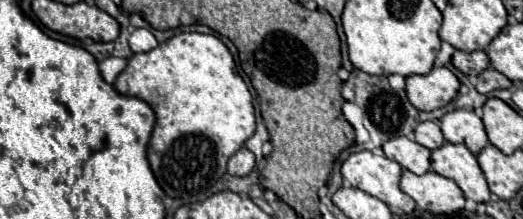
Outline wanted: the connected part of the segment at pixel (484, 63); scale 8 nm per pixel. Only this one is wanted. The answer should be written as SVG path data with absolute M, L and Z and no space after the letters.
M454 51L452 65L464 75L480 75L480 71L484 71L490 65L490 61L484 51L472 51L472 53Z

